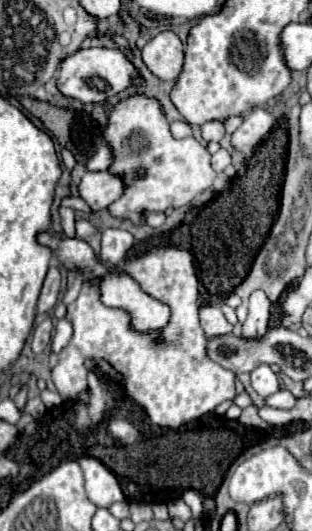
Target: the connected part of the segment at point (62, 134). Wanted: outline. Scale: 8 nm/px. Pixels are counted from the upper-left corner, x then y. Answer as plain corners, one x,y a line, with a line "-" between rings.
20,96
18,100
20,100
20,104
32,116
36,116
50,130
50,134
60,142
62,148
68,146
68,140
70,140
70,124
72,124
72,112
70,110
56,108
56,106
50,106
46,102
32,100
28,96

